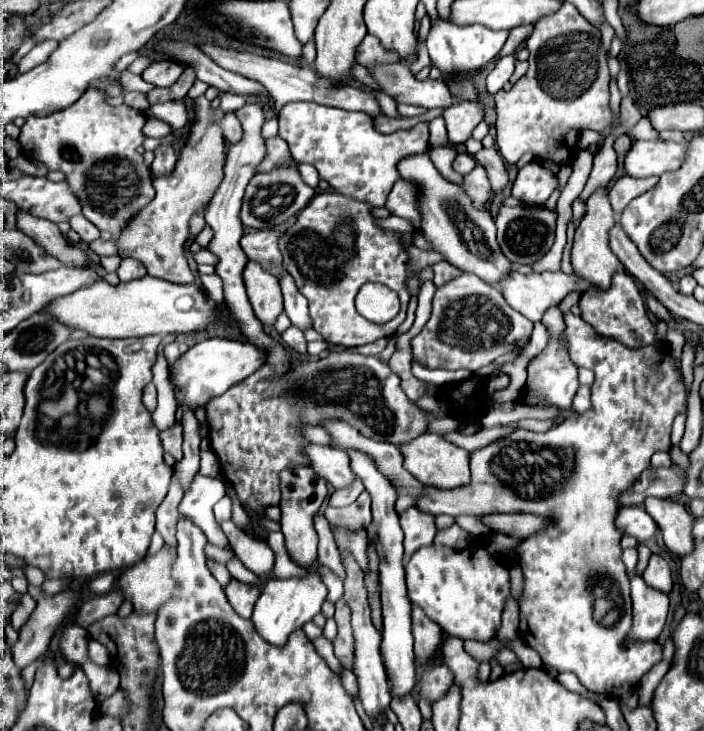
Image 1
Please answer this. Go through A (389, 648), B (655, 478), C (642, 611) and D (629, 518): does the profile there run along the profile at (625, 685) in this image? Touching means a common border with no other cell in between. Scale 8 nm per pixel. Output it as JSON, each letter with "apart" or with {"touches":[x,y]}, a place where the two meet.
{"A":{"touches":[377,469]},"B":{"touches":[632,486]},"C":{"touches":[631,619]},"D":{"touches":[616,524]}}

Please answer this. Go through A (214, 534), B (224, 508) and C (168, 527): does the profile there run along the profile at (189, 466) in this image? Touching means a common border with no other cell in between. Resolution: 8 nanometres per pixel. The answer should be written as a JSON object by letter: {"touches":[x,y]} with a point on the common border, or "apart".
{"A":{"touches":[191,483]},"B":"apart","C":{"touches":[179,484]}}

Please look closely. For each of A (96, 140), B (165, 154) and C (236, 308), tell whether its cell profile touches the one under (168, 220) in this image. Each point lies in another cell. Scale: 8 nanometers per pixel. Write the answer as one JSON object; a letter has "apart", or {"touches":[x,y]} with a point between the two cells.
{"A":{"touches":[141,209]},"B":{"touches":[172,170]},"C":{"touches":[218,184]}}

